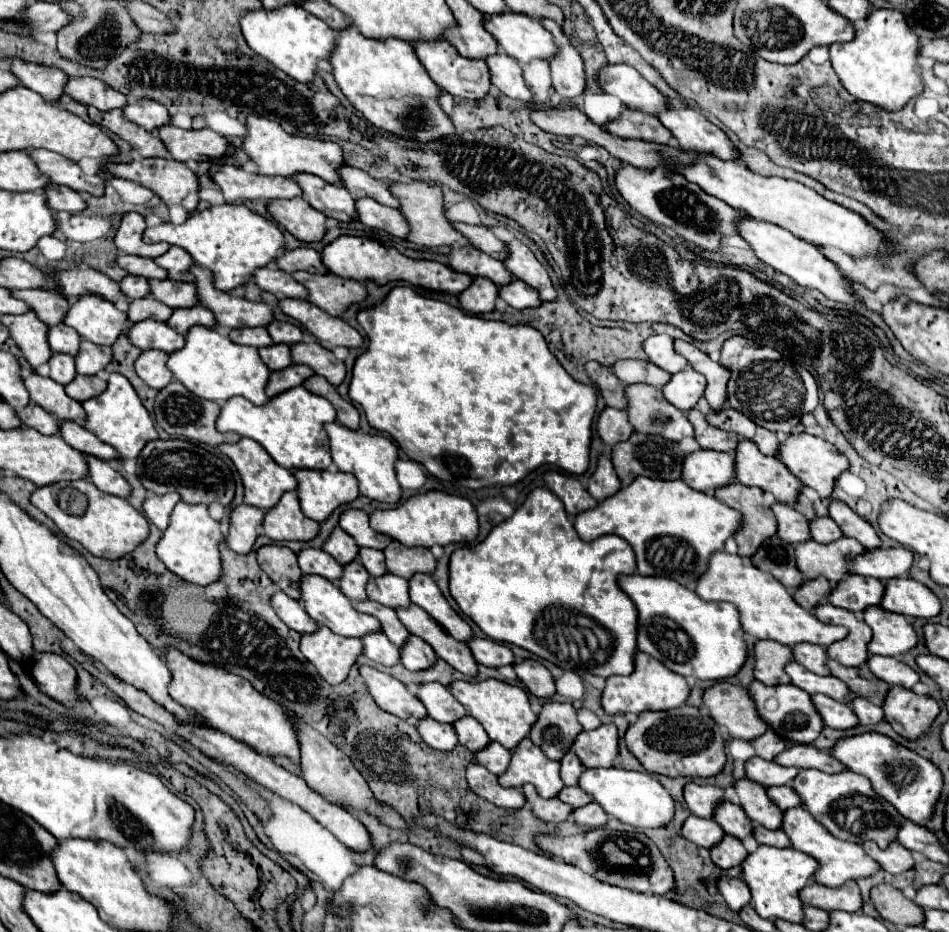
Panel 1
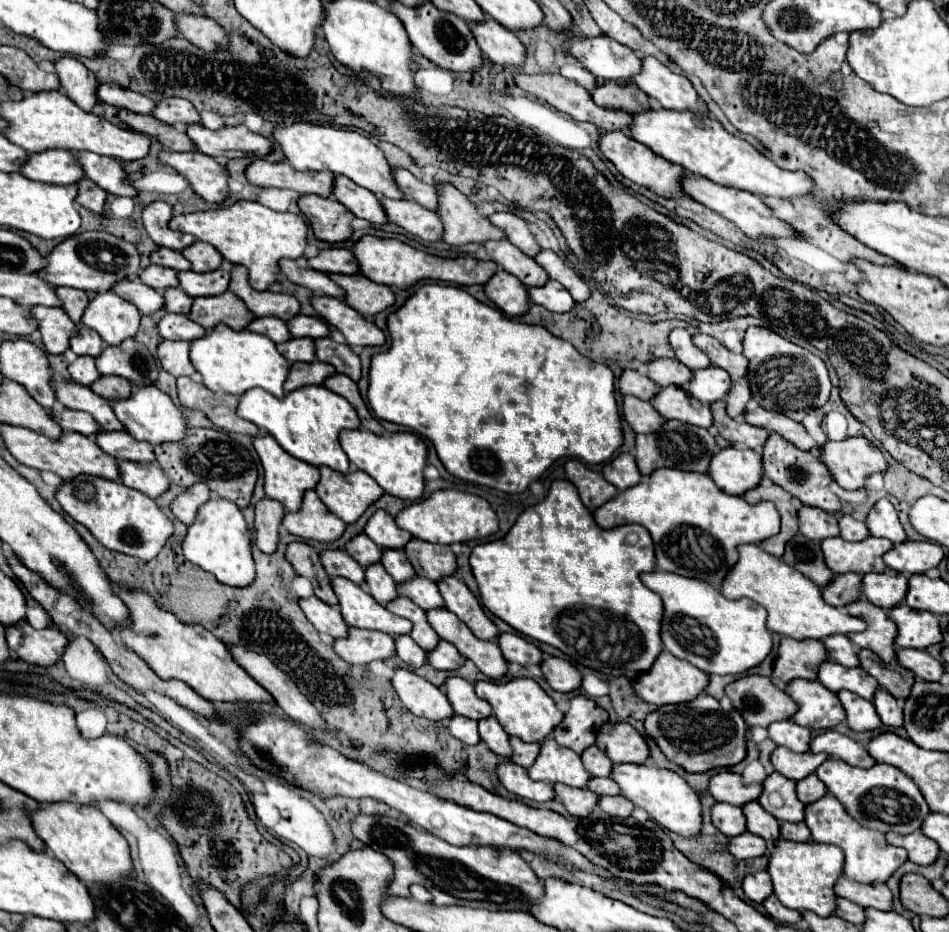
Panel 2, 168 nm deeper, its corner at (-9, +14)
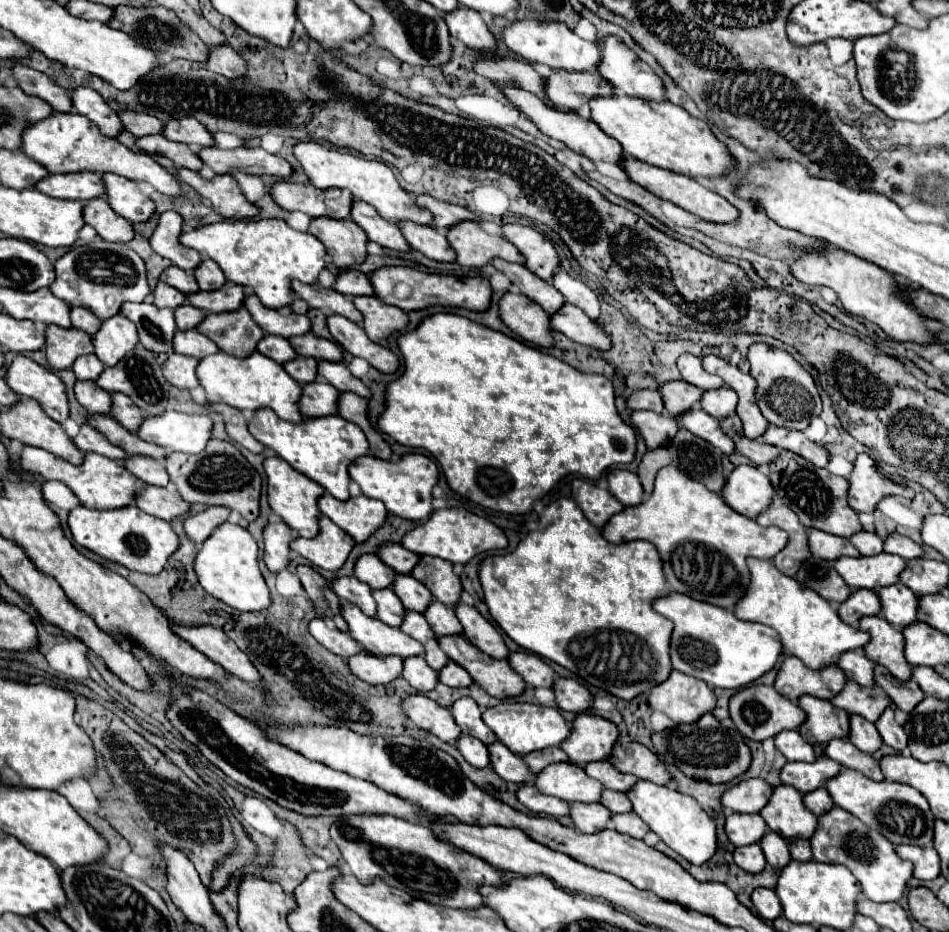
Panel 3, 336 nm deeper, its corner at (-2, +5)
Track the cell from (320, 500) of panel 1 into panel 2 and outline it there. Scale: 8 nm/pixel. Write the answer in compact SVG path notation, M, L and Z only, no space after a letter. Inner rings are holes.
M322 466L316 494L338 518L352 524L384 494L384 490L364 472L354 470L342 476Z

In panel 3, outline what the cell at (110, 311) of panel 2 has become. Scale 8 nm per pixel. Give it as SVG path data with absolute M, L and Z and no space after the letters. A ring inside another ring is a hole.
M117 313L109 319L101 321L99 331L91 337L95 345L95 355L109 367L117 365L127 351L135 347L137 339L137 329L133 321L125 319L125 315Z

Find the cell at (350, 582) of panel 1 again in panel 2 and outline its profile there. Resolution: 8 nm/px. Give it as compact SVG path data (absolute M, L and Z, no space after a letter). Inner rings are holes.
M382 564L366 568L366 590L382 606L386 606L386 602L392 602L394 598L398 598L396 580L384 570Z

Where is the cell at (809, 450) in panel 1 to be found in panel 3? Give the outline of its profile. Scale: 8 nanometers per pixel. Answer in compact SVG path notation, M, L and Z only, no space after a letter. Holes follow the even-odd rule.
M859 453L853 463L853 473L849 481L849 505L855 511L873 511L881 497L885 495L901 495L913 497L913 489L899 485L887 477L883 477L875 469L875 461L867 453Z

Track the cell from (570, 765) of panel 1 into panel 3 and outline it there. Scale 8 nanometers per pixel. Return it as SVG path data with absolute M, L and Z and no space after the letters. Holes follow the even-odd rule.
M593 761L589 765L585 765L585 773L597 781L601 781L601 785L605 789L615 789L615 791L629 791L631 785L637 781L633 775L625 775L621 771L617 771L609 761Z

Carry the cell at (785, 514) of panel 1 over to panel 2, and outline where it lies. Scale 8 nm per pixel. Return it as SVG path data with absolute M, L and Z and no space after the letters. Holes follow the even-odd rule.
M802 506L800 508L800 532L816 542L822 542L822 538L840 536L838 516L828 514L824 510Z

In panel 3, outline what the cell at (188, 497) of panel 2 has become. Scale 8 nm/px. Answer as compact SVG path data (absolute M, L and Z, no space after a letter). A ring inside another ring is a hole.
M207 507L205 511L201 513L195 513L195 515L189 515L187 519L183 519L183 529L187 533L187 537L193 541L193 543L201 543L203 539L207 539L211 535L211 531L223 523L225 519L229 517L229 509L227 507Z

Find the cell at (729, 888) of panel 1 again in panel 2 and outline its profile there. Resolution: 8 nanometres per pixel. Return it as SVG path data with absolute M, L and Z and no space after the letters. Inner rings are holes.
M756 872L756 876L746 876L742 888L752 902L764 902L764 898L774 892L772 878L768 872Z

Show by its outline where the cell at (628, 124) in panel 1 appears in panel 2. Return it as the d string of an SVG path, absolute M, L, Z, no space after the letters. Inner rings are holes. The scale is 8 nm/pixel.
M602 80L594 90L590 90L590 96L600 106L618 106L624 112L640 112L648 110L648 96L632 82L622 84L620 80Z

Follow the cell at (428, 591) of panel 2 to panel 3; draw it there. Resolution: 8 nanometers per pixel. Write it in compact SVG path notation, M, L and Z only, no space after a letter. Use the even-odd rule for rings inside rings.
M431 601L427 605L427 609L423 611L429 627L433 629L433 633L437 635L457 635L463 631L459 619L453 613L453 607L447 607L439 601Z

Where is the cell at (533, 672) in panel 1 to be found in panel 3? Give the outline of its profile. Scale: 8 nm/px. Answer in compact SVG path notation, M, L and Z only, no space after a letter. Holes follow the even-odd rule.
M559 677L553 683L553 693L555 701L561 709L573 711L573 713L583 713L591 707L591 693L585 685L577 683L575 679L569 677Z

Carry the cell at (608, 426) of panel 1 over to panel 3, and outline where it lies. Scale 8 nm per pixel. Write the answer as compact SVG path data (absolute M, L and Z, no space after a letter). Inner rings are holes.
M631 411L631 423L643 437L647 449L665 445L679 429L671 415L655 411Z

